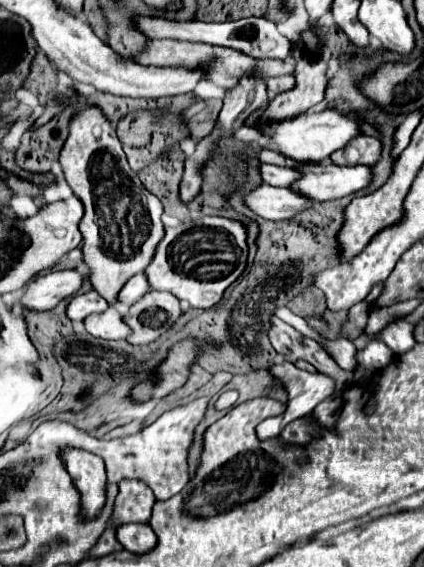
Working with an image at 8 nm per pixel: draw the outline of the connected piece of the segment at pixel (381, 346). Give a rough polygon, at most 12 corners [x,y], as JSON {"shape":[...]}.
{"shape":[[374,340],[356,354],[356,370],[376,372],[392,350]]}

